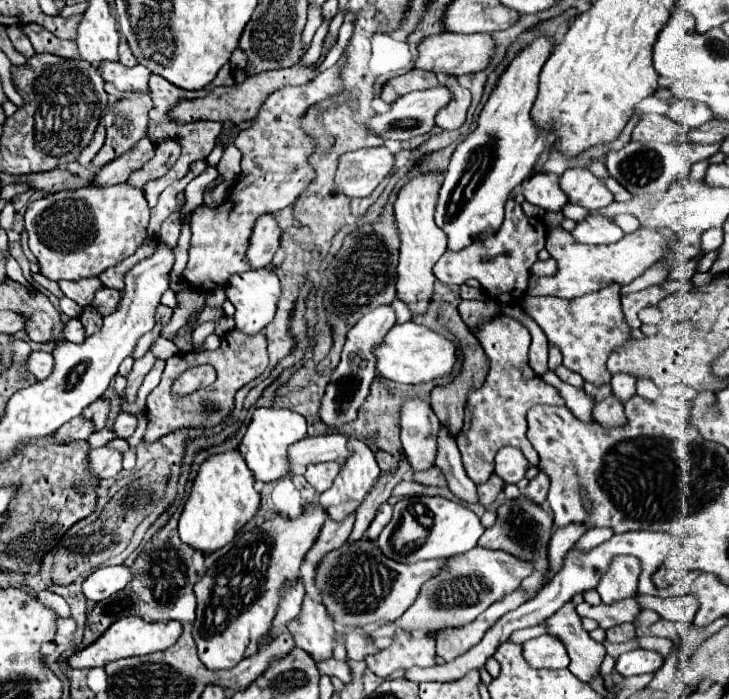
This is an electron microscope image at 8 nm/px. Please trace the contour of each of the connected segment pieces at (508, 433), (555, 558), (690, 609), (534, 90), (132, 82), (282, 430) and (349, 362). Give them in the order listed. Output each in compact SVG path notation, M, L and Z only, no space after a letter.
M510 316L488 318L476 326L474 336L490 360L490 372L484 384L480 388L472 388L468 394L470 428L466 430L466 446L462 446L462 464L474 484L482 484L494 472L494 454L502 446L520 448L530 464L538 464L538 454L526 438L526 412L536 404L564 406L564 398L560 398L552 386L532 372L528 364L530 332L518 320Z
M580 522L558 526L558 530L554 532L552 542L550 542L550 576L554 574L554 570L558 570L564 554L584 536L586 530L590 530L590 528Z
M636 594L636 602L642 608L650 608L654 612L658 612L664 620L672 620L672 622L692 622L694 614L700 606L698 598L694 594L686 594L686 596L678 596L678 598L656 598L650 594Z
M542 34L534 38L524 50L516 54L516 58L508 64L508 68L498 78L498 84L494 86L488 102L484 104L482 112L478 114L478 124L474 132L470 132L454 150L450 166L446 170L446 178L440 190L438 200L438 212L436 222L438 226L448 234L448 250L462 250L466 244L472 244L478 236L490 236L494 234L504 220L504 204L510 198L510 192L514 186L518 186L524 178L532 174L534 162L540 156L540 152L546 146L548 136L552 134L550 128L540 128L540 124L532 118L532 106L538 96L538 74L544 66L544 62L550 58L554 40L548 34Z
M104 60L100 62L100 76L104 82L114 84L118 90L140 90L148 92L148 76L150 70L146 70L142 64L136 64L134 68L128 68L120 62Z
M276 406L254 408L252 420L242 438L240 452L242 452L248 468L254 472L256 480L272 482L290 472L288 460L286 460L286 448L288 448L288 444L302 440L304 436L306 436L306 420L298 412L292 412L288 408L276 408Z
M382 304L374 310L370 310L366 316L362 316L348 332L346 336L346 344L342 350L342 360L338 364L338 368L332 374L332 380L326 388L326 394L322 398L322 408L320 408L320 418L328 424L328 426L338 426L344 422L354 420L354 414L358 412L358 408L362 406L364 398L368 396L368 388L376 376L376 368L374 368L374 356L372 356L372 346L378 344L378 340L382 340L382 336L396 324L396 312L392 308L392 304Z

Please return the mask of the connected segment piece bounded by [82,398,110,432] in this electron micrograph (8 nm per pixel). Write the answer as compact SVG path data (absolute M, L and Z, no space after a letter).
M100 398L100 400L96 400L94 404L90 404L90 408L86 408L86 412L82 412L82 416L84 416L86 420L90 420L90 422L94 424L94 430L98 432L98 430L104 428L104 424L106 424L108 410L110 410L110 404L108 404L104 398Z

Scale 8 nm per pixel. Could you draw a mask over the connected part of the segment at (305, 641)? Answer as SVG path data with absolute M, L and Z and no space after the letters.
M308 594L304 596L304 604L300 614L288 622L288 632L292 634L298 648L306 650L314 660L326 660L334 650L334 622L326 616L326 608L320 602L314 602Z

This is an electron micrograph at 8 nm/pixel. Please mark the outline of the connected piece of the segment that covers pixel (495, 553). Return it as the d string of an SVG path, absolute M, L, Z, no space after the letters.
M472 548L466 554L446 558L446 564L440 574L426 580L418 592L414 604L402 614L402 618L393 623L383 625L368 634L368 638L380 641L380 649L387 648L392 638L401 631L434 632L440 628L458 628L476 620L490 604L514 592L520 582L530 574L530 564L502 552L502 550L486 550Z

